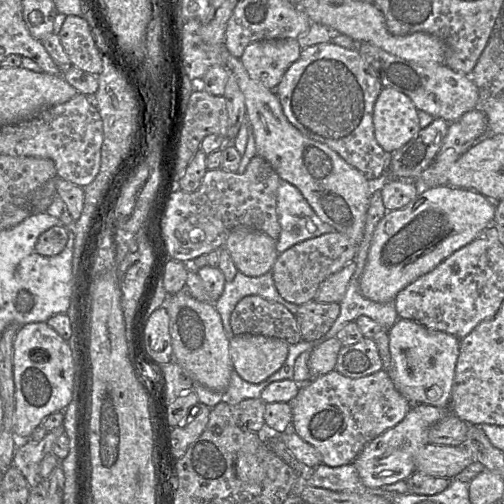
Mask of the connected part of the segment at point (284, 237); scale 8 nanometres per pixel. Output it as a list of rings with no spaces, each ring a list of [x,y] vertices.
[[[281,179],[277,190],[276,212],[281,227],[276,241],[278,254],[302,241],[335,231],[316,215],[295,186]]]

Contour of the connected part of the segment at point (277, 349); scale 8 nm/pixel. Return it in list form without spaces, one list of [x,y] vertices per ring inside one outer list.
[[[258,334],[234,335],[229,340],[234,370],[245,381],[259,384],[284,364],[289,345],[281,339]]]

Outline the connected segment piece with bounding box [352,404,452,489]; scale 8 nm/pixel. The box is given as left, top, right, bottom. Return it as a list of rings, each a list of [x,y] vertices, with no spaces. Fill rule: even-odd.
[[[428,404],[412,405],[400,423],[370,441],[352,462],[363,485],[368,489],[378,489],[407,480],[416,471],[415,457],[418,451],[429,443],[429,430],[449,414],[452,414],[449,407],[439,408]]]

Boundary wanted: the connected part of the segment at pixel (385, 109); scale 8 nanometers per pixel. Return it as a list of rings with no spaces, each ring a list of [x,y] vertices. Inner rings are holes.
[[[382,88],[373,109],[373,127],[377,143],[391,154],[419,132],[418,110],[402,92]]]

